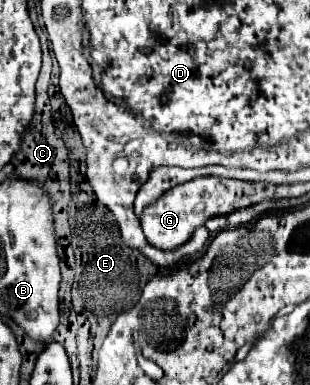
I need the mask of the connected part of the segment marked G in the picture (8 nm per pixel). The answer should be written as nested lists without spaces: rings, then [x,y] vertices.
[[[200,177],[166,191],[166,195],[162,195],[158,201],[154,201],[144,209],[140,223],[146,239],[154,243],[156,249],[174,251],[184,243],[188,243],[194,229],[204,225],[214,215],[228,215],[230,211],[240,211],[242,207],[250,207],[254,203],[260,203],[262,199],[284,199],[284,197],[290,197],[286,185],[270,185],[270,189],[266,191],[254,191],[254,183],[218,179],[218,177]]]

